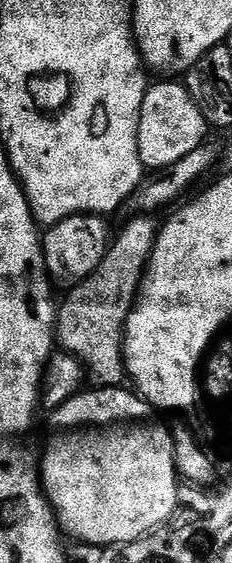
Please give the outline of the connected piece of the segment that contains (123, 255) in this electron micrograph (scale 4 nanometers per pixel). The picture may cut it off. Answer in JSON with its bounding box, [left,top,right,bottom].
[54,215,158,387]

